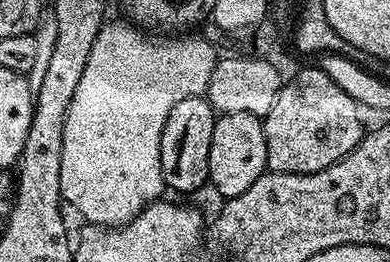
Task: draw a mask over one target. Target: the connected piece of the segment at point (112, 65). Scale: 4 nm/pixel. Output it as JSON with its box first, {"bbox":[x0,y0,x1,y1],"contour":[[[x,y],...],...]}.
{"bbox":[61,23,219,227],"contour":[[[107,23],[99,31],[95,39],[95,47],[91,47],[91,55],[87,59],[87,67],[83,67],[83,79],[79,79],[79,87],[75,87],[75,97],[71,99],[71,107],[67,111],[65,130],[63,131],[63,163],[61,164],[61,195],[66,206],[69,205],[77,213],[82,213],[90,225],[116,227],[126,225],[131,219],[138,217],[151,202],[158,200],[165,189],[165,180],[161,174],[159,163],[159,139],[163,135],[163,123],[167,123],[167,115],[171,115],[171,107],[179,103],[179,99],[199,97],[205,94],[211,83],[211,73],[215,71],[219,53],[213,50],[209,41],[200,41],[197,37],[189,37],[186,41],[152,41],[140,28],[132,24],[113,25]]]}

